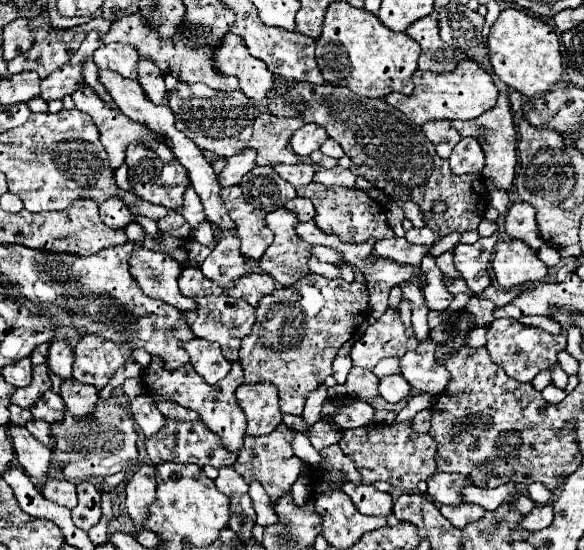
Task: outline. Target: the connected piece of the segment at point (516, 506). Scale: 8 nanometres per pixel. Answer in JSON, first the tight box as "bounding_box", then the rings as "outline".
{"bounding_box":[510,495,536,514],"outline":[[[520,495],[517,501],[515,501],[511,506],[510,509],[514,511],[519,511],[522,514],[529,513],[534,507],[536,503],[531,500],[528,496]]]}

